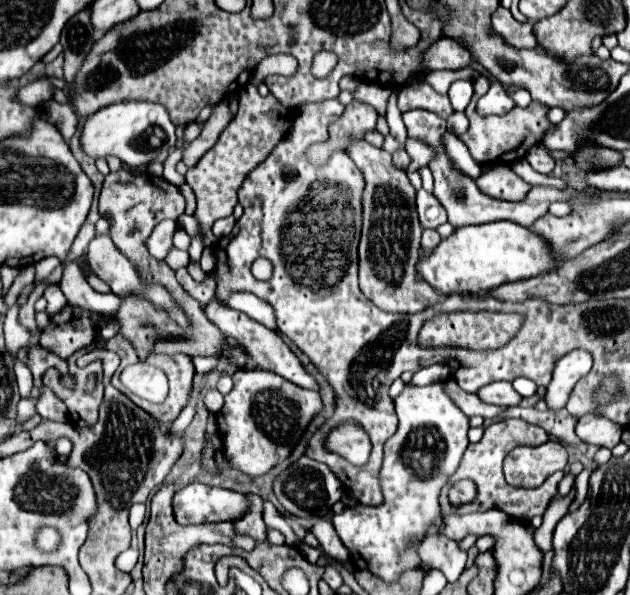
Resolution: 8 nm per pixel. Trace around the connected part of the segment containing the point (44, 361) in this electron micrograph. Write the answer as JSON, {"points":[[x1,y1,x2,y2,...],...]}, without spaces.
{"points":[[33,346,29,350,29,370,33,372,33,382,37,388,41,388,41,376,47,368,55,368,55,364,59,364,59,356,55,356,53,352,47,352,41,346]]}

